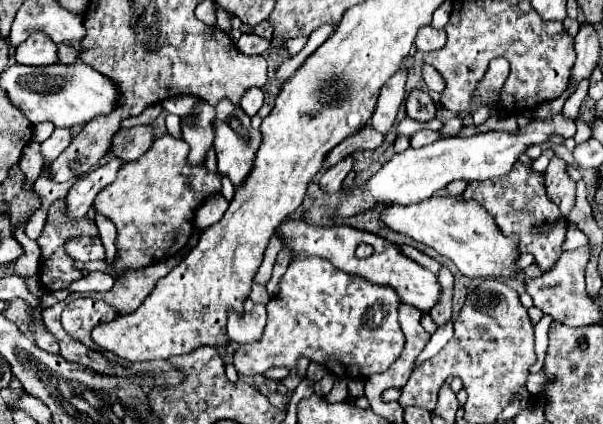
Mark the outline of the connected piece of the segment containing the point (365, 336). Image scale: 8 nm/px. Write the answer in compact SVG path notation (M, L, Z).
M299 254L291 260L279 286L279 294L273 296L267 304L267 326L263 340L255 346L239 346L235 352L235 370L241 376L263 374L273 366L295 368L299 356L307 356L311 362L323 364L337 378L367 378L371 374L385 372L399 358L405 346L405 336L397 320L401 298L393 286L375 284L361 276L347 274L325 258L305 254Z

